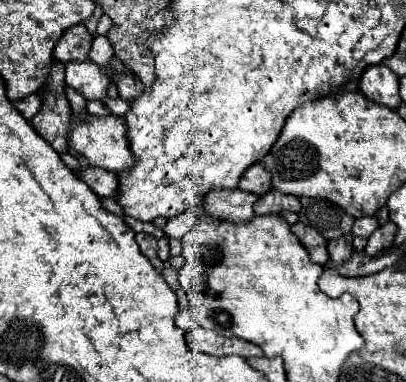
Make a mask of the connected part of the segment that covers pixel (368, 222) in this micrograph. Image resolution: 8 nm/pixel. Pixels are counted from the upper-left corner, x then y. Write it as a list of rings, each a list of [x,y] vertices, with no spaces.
[[[361,217],[361,219],[357,219],[355,225],[353,225],[353,235],[369,237],[377,227],[379,227],[377,217]]]

